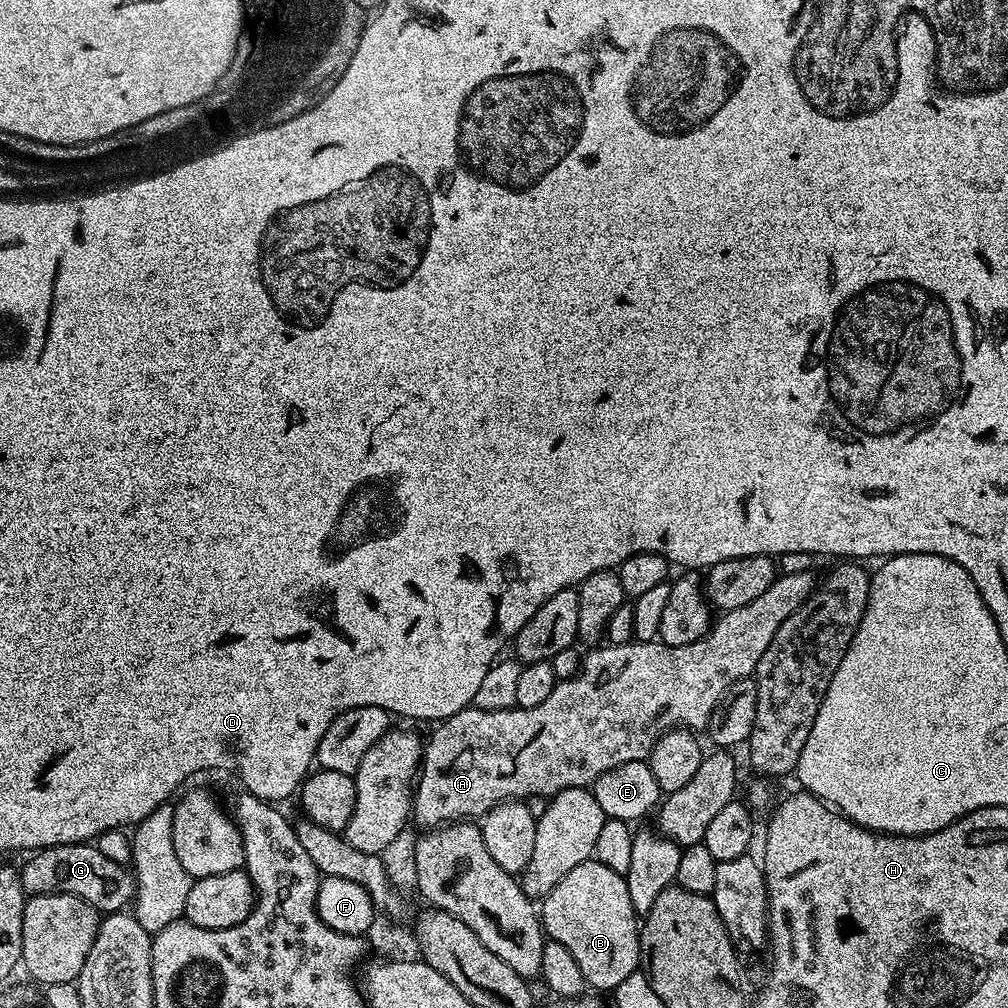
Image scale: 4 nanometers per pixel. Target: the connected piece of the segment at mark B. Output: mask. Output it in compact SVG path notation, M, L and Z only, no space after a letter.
M595 858L582 862L578 866L574 866L574 870L570 870L570 874L566 874L566 878L562 878L562 882L558 882L558 886L554 886L554 890L550 890L550 894L543 897L542 903L538 908L538 915L547 939L558 942L562 946L566 946L566 950L570 950L571 956L574 957L574 962L578 962L578 966L582 970L585 985L592 987L593 984L596 988L608 988L608 990L614 990L622 982L626 982L626 978L630 978L632 972L637 971L637 969L641 967L640 924L638 923L638 914L630 902L630 890L628 889L627 879L625 879L621 873L610 870L610 866L602 866L602 862L598 862Z

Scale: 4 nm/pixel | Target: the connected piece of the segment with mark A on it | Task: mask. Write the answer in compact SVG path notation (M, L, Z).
M788 572L777 575L776 581L770 585L754 602L746 602L746 606L738 606L738 610L730 610L723 613L709 627L708 632L698 642L690 642L690 646L666 646L659 642L642 640L630 644L608 644L607 646L596 646L591 649L592 652L583 657L580 661L578 674L569 680L561 680L550 690L550 694L541 702L540 705L533 708L508 708L508 709L482 709L469 706L463 708L461 712L454 712L448 720L441 720L435 725L432 737L427 737L424 754L420 758L420 770L414 781L414 824L420 827L420 830L431 830L441 826L447 826L453 822L468 822L473 818L482 818L494 806L504 803L506 800L526 800L531 795L542 795L547 798L558 795L562 790L567 788L588 788L596 783L596 780L602 774L622 766L626 762L638 762L639 760L647 761L655 746L656 741L660 739L665 732L672 729L689 729L700 730L707 729L710 718L718 706L720 699L734 686L734 682L747 680L755 673L758 662L762 654L766 654L766 646L774 642L774 634L778 634L778 626L794 614L812 597L812 593L817 591L818 576L812 572Z

